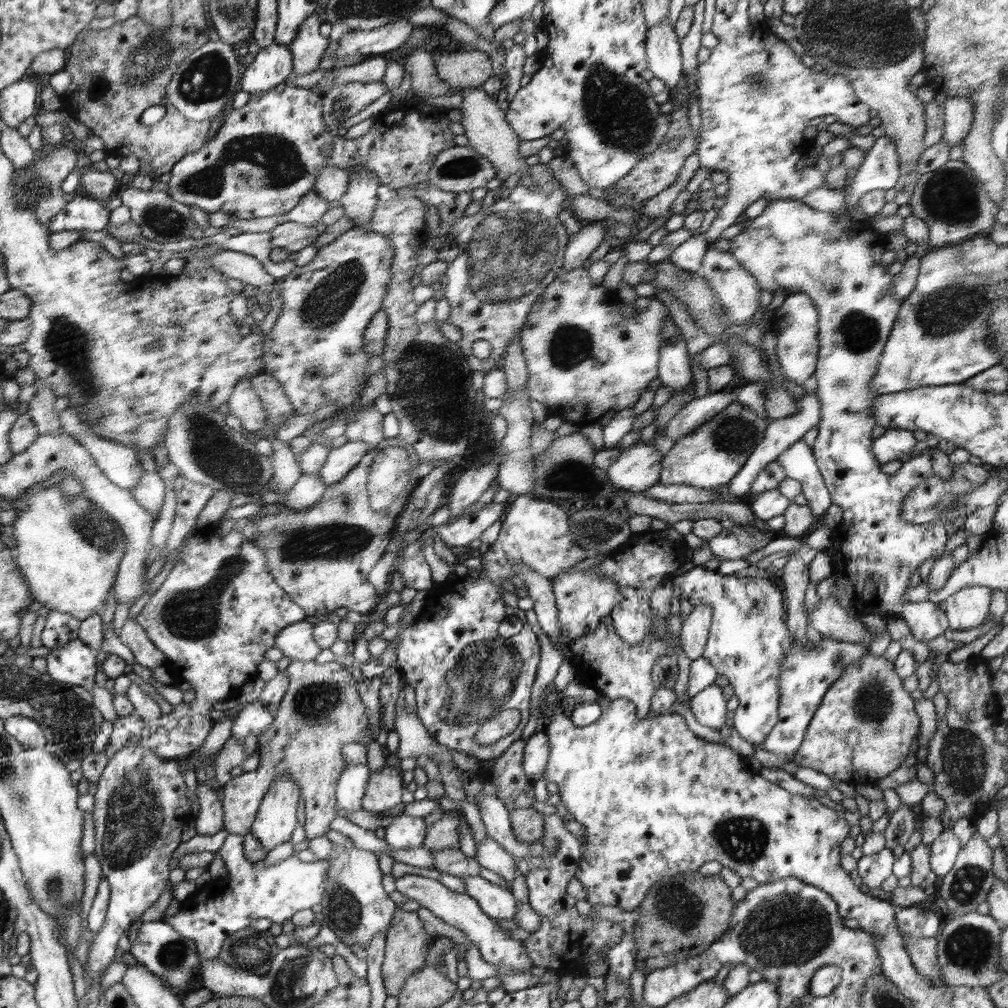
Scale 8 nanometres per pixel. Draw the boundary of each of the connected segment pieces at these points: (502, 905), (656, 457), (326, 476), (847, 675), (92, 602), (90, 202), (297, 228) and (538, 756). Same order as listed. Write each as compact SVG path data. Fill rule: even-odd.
M479 875L464 877L464 893L480 906L480 909L494 921L514 919L518 912L516 898L510 889L491 884Z
M637 441L606 468L610 484L628 492L645 492L659 482L662 457L654 443Z
M349 441L341 447L331 449L324 466L319 470L326 486L344 479L368 451L366 443Z
M866 653L857 663L848 665L822 697L793 761L799 767L816 770L835 781L853 784L873 784L892 774L911 753L912 741L920 730L920 716L914 711L914 699L904 689L902 680L894 663L884 655Z
M60 483L53 485L37 494L29 494L26 489L23 500L28 510L17 510L14 526L14 536L17 540L14 547L18 551L17 563L25 572L28 585L35 599L43 604L44 611L57 610L72 615L75 619L86 620L106 609L106 604L114 600L114 586L118 576L119 564L126 556L126 537L120 524L101 509L94 508L82 492L78 497L66 499Z
M76 192L66 208L52 218L48 230L52 233L70 229L102 231L109 222L110 211L101 201Z
M288 221L273 228L271 243L273 248L283 248L295 255L302 248L312 245L320 233L314 226Z
M545 731L535 732L527 738L523 754L523 769L531 781L545 776L549 759L549 738Z

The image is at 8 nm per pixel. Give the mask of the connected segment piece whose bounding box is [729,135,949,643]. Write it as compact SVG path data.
M884 135L878 137L865 152L866 157L858 168L850 188L844 192L845 208L838 214L818 212L800 199L768 200L762 214L752 219L752 224L730 241L729 251L758 283L761 290L771 293L804 293L810 296L819 312L819 352L814 376L818 380L816 395L822 405L822 416L817 425L818 435L811 446L816 462L823 476L832 504L842 509L842 520L832 535L832 544L827 550L832 563L832 573L816 585L817 595L824 600L832 598L837 590L850 596L851 604L860 614L880 614L885 619L902 618L916 641L929 643L944 634L949 627L946 613L935 602L906 602L904 595L909 589L910 574L928 558L940 558L947 554L944 523L938 519L933 523L906 523L901 519L902 502L920 482L934 474L931 449L924 449L918 456L904 462L894 474L880 469L881 464L872 452L872 442L878 430L874 418L874 399L877 395L870 392L870 383L876 375L878 361L888 335L898 316L901 301L894 297L893 275L882 263L886 245L879 245L878 234L862 232L863 222L855 220L852 212L859 206L860 197L875 190L886 191L895 188L899 179L899 158L895 142Z

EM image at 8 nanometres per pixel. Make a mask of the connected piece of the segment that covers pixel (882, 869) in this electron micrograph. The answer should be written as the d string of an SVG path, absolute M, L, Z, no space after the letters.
M886 848L878 854L862 856L857 860L856 872L862 879L862 884L872 890L880 886L892 875L893 865L896 863L898 852Z

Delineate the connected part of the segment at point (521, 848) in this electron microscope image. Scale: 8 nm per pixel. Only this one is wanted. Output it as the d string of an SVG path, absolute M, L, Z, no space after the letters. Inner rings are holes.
M492 794L482 797L477 806L488 837L494 839L516 861L524 859L528 855L529 844L516 840L516 836L510 828L511 812L507 810L505 804L495 794Z

